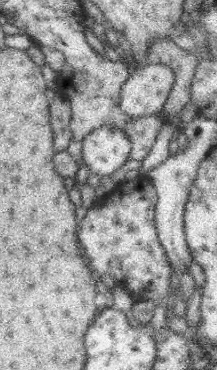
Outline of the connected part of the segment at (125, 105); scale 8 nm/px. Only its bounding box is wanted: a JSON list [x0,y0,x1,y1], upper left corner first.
[121,64,174,121]

